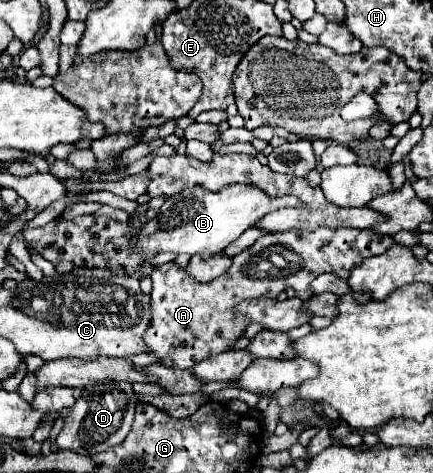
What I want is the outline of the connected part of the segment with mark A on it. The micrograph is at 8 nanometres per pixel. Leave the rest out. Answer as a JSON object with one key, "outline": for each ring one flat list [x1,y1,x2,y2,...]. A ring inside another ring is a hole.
{"outline":[[320,227,316,231,284,231,284,233,266,233,262,235,250,249,244,249,236,257,232,257,232,265,226,273,216,277,210,283,194,283,184,269,176,267,174,263,164,263,162,267,156,267,152,271,152,319,150,329,146,329,144,345,146,353,160,359,160,365,174,367,174,369,190,369,194,363,204,361,206,357,218,355,226,351,246,329,250,323,242,315,234,315,234,307,244,299,276,299,286,287,292,287,302,301,308,301,314,293,310,289,310,281,322,273,332,273,336,277,346,279,354,267,362,263,362,259,380,255,392,245,390,235,378,235,372,229,328,229]]}

